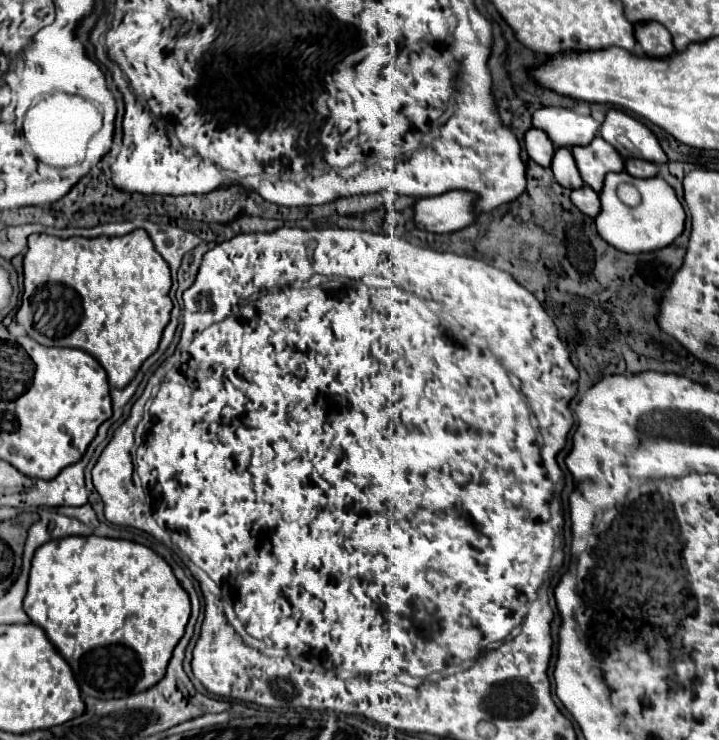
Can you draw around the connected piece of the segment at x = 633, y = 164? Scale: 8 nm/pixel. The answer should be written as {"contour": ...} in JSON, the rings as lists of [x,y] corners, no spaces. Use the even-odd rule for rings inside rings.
{"contour":[[[626,159],[626,171],[632,177],[656,177],[658,165],[644,161],[644,159]]]}

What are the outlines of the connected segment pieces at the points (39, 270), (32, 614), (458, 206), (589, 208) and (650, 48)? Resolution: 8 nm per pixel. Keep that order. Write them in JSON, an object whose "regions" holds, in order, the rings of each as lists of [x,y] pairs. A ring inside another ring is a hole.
{"regions":[[[[136,229],[122,237],[70,237],[60,239],[52,235],[30,235],[28,253],[24,255],[24,295],[16,313],[16,321],[28,335],[46,347],[74,347],[88,351],[102,363],[108,373],[110,387],[126,387],[140,365],[158,349],[162,331],[170,321],[172,301],[168,291],[172,287],[170,267],[156,253],[148,233]],[[72,301],[86,301],[72,309]]],[[[90,535],[90,537],[64,537],[64,539],[56,539],[56,541],[50,541],[50,543],[38,547],[38,551],[34,553],[34,559],[32,559],[32,567],[30,567],[28,593],[24,597],[24,611],[34,625],[38,625],[46,631],[48,639],[56,645],[60,655],[68,661],[68,665],[72,667],[74,677],[80,685],[80,691],[84,695],[90,695],[96,699],[118,699],[118,697],[126,697],[132,693],[142,693],[150,687],[154,687],[164,677],[172,651],[178,645],[178,641],[182,639],[184,627],[188,623],[190,599],[188,599],[188,593],[178,583],[178,579],[174,577],[170,565],[152,549],[138,545],[134,541],[126,541],[126,539],[108,539],[108,537]]],[[[448,191],[436,197],[422,197],[414,203],[414,225],[430,233],[452,233],[476,219],[476,195],[468,191]]],[[[580,187],[580,189],[574,189],[572,195],[570,195],[572,203],[586,215],[590,217],[596,217],[600,213],[600,199],[598,199],[598,193],[596,191],[590,191],[590,187]]],[[[656,21],[634,25],[634,35],[646,55],[654,55],[660,59],[662,55],[672,55],[676,51],[672,45],[672,35]]]]}

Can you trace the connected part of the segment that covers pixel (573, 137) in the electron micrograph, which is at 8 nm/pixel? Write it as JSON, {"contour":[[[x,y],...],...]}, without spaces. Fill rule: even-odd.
{"contour":[[[542,107],[534,113],[534,127],[548,133],[556,147],[586,145],[596,137],[600,123],[568,107]]]}

